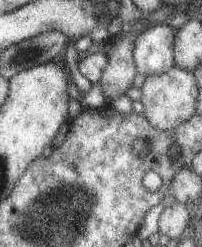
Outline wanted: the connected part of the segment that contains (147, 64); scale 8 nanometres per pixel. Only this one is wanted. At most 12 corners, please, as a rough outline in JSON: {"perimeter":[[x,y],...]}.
{"perimeter":[[169,25],[134,40],[136,72],[147,77],[174,67]]}

